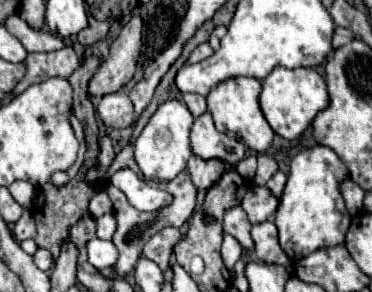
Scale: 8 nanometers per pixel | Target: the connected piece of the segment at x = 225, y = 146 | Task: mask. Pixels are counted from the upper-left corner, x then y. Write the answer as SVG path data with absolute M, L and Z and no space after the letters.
M206 111L204 115L194 119L190 131L190 143L194 155L202 159L222 159L226 165L236 165L246 155L246 145L238 139L232 139L224 133L218 133L212 115Z

